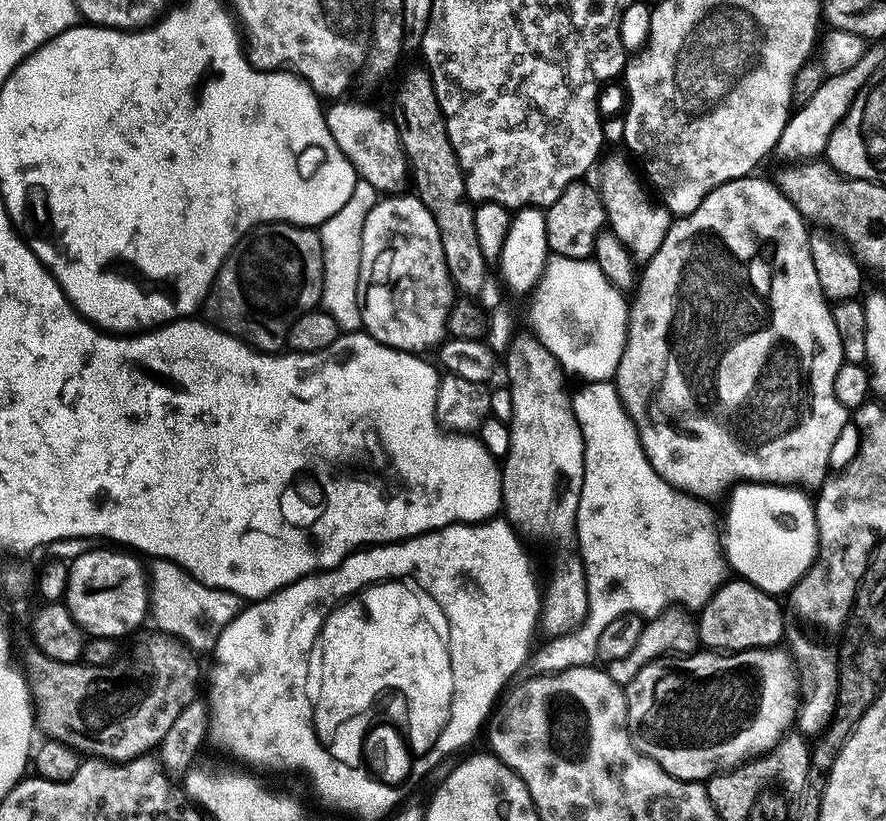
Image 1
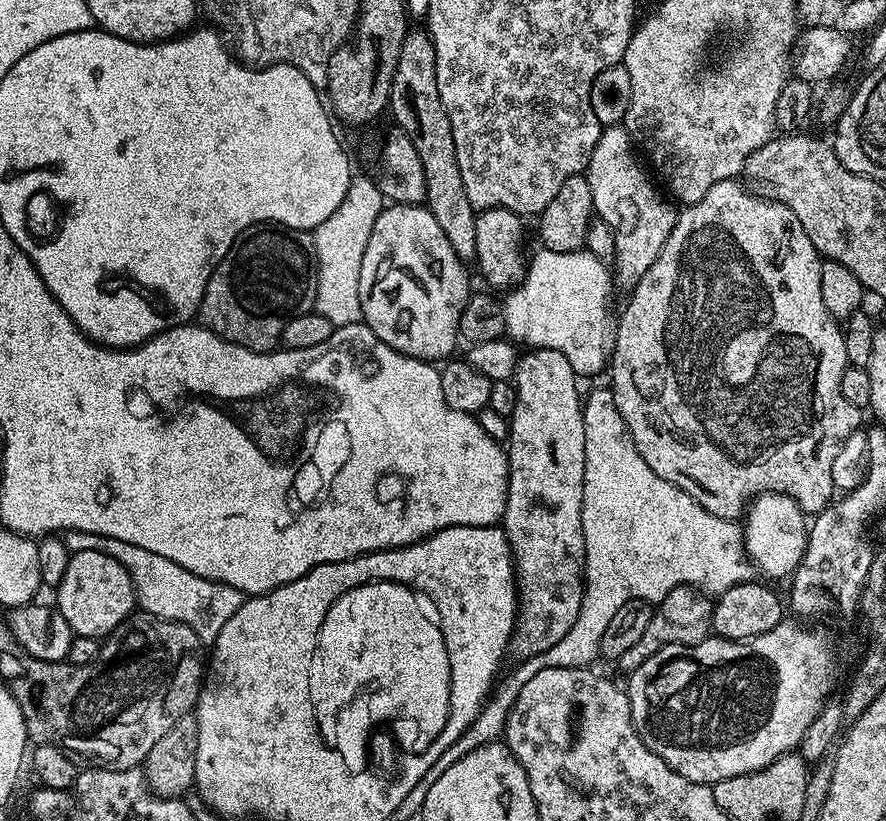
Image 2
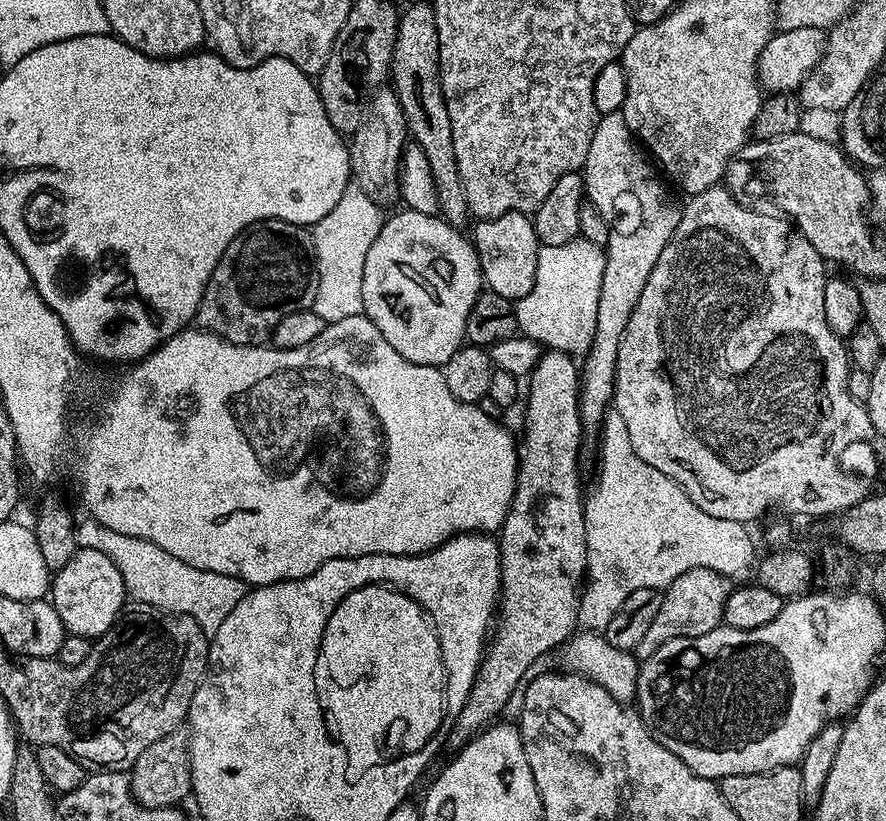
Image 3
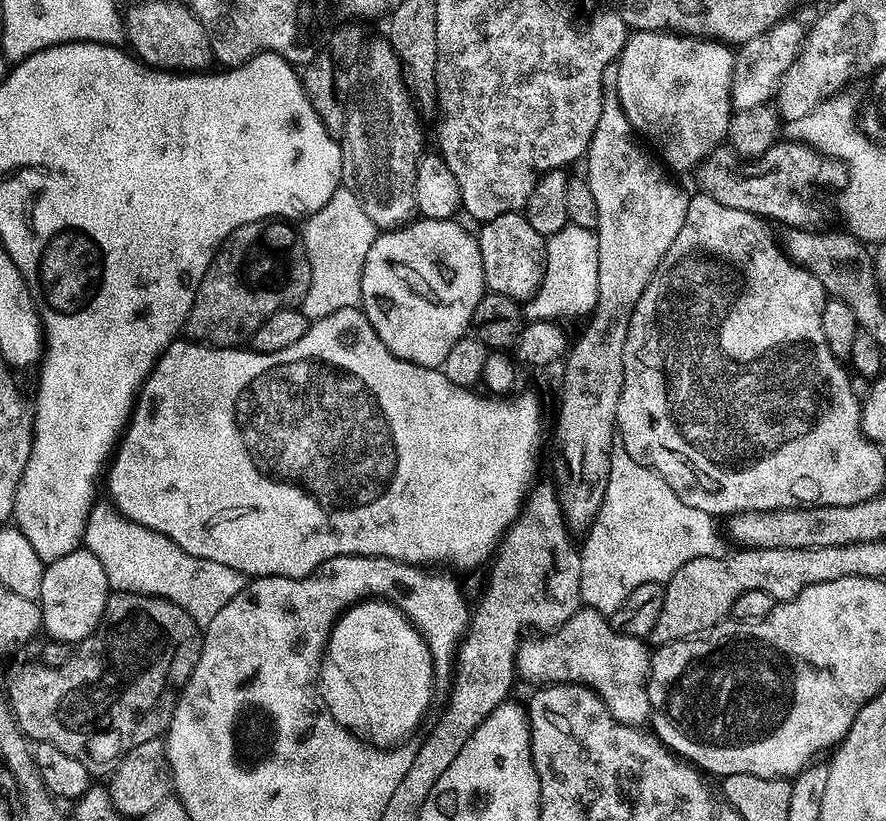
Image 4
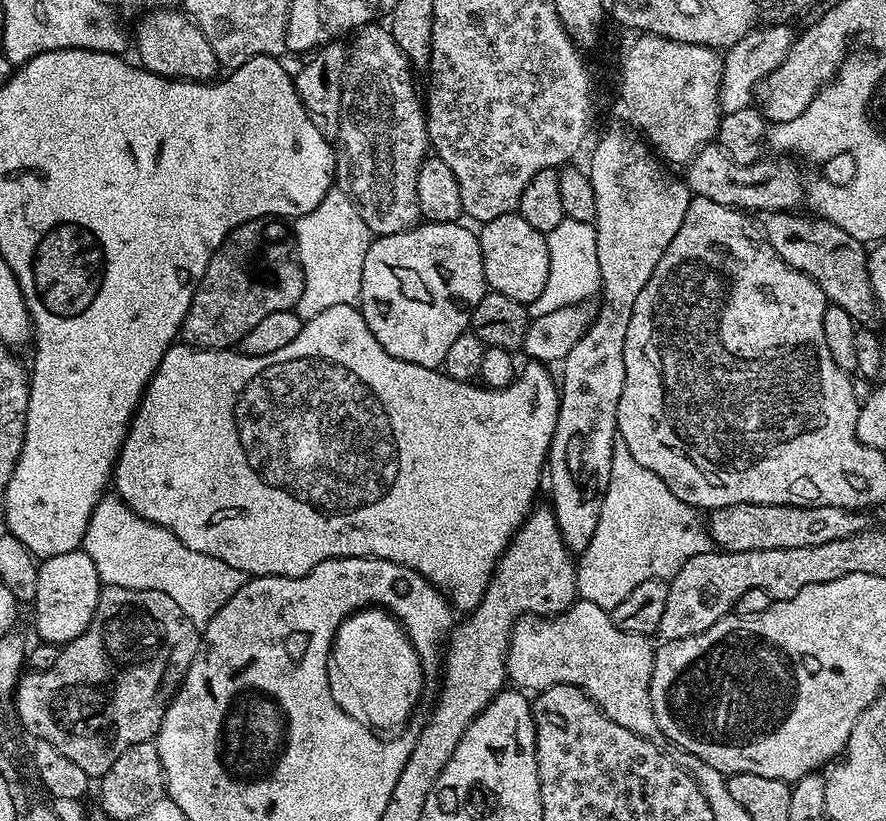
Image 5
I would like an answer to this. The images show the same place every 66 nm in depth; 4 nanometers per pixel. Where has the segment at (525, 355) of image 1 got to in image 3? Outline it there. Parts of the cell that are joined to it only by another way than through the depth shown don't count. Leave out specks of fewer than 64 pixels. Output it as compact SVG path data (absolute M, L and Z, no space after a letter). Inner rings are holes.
M548 350L541 355L540 361L532 367L530 375L526 380L526 400L528 396L528 409L524 412L524 433L519 433L518 436L518 459L516 461L516 489L514 490L514 498L512 499L512 505L510 510L506 514L504 524L498 529L498 543L500 545L500 599L498 601L498 619L494 624L494 631L490 636L490 643L486 648L486 655L480 662L480 669L476 672L474 678L474 686L470 690L470 694L466 698L466 702L461 704L460 711L455 713L454 720L456 725L452 728L452 733L448 736L448 744L452 747L452 750L459 750L478 732L481 728L487 727L493 720L491 720L498 712L502 711L511 700L512 695L517 695L518 689L521 687L522 681L529 675L528 667L535 662L539 656L544 656L547 652L552 652L556 647L559 649L561 646L567 645L568 641L572 639L574 633L578 628L578 610L580 609L580 593L582 591L582 585L586 579L586 573L588 571L588 559L586 558L586 526L584 525L584 500L582 499L582 492L580 496L580 436L582 437L582 425L580 423L580 408L579 408L579 385L580 385L580 373L578 371L578 364L573 357L569 356L567 352L558 352L555 350Z

